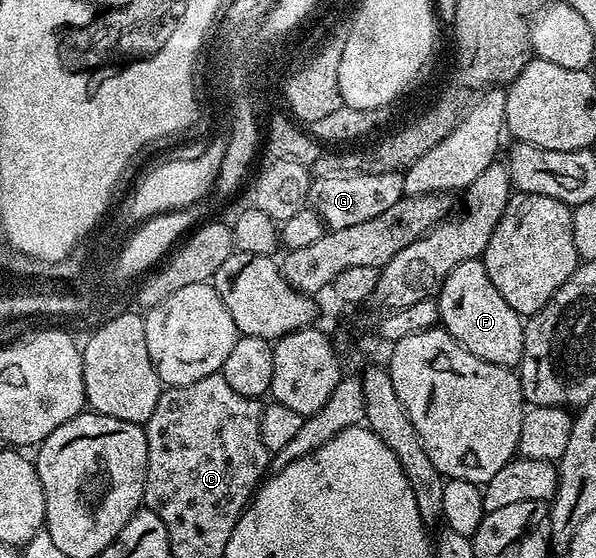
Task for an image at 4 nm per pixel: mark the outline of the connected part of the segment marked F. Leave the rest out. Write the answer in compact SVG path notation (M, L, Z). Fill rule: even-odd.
M483 260L458 263L458 267L454 267L441 283L435 300L440 312L440 325L466 351L486 363L519 366L524 350L524 321L512 310L510 303L498 295L498 287L490 283Z

